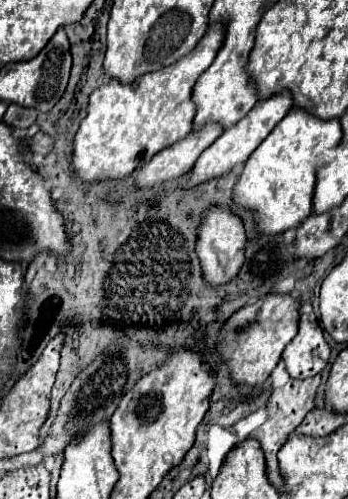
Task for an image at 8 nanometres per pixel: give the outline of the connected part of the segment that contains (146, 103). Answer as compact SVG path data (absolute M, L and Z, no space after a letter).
M214 23L208 27L198 45L174 65L140 75L134 79L136 83L120 83L118 79L110 79L106 85L98 87L90 95L88 115L80 123L74 137L72 163L76 173L84 181L126 177L146 165L156 151L186 137L192 131L192 119L196 115L192 87L202 71L206 71L206 67L214 61L218 47L222 47L224 35L224 25Z

